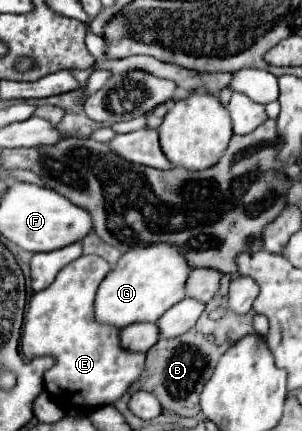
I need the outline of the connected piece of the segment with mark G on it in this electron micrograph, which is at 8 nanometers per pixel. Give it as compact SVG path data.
M150 244L148 248L130 248L122 254L112 272L102 280L94 312L102 324L126 328L136 322L156 322L168 308L186 296L186 280L190 266L174 244Z

